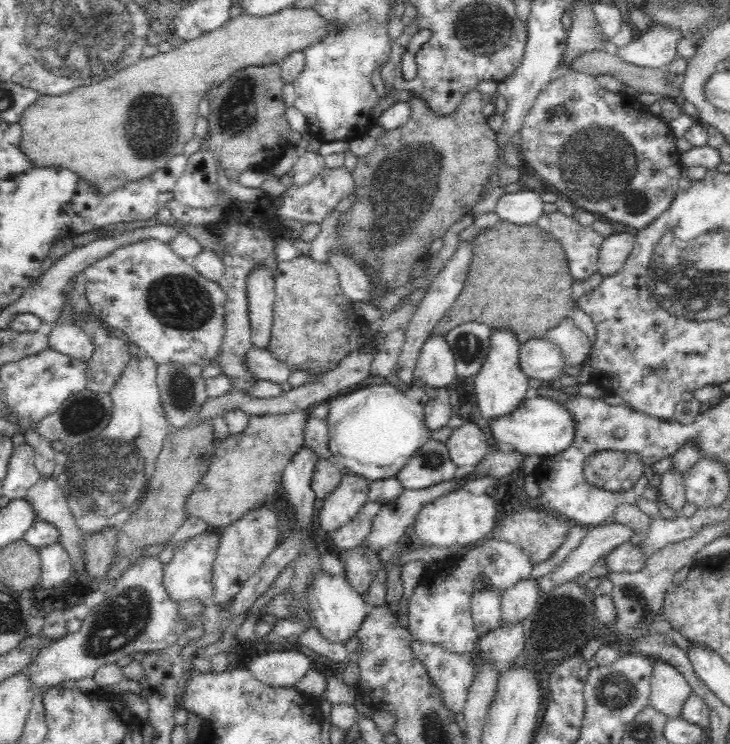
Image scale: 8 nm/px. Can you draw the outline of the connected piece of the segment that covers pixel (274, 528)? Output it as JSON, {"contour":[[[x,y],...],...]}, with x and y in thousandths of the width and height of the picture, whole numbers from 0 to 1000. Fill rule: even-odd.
{"contour":[[[367,675],[342,683],[330,696],[326,696],[312,708],[300,712],[303,726],[299,745],[290,763],[290,780],[293,785],[293,812],[310,812],[315,809],[334,788],[336,782],[356,766],[359,755],[381,734],[381,704],[378,691],[373,688]]]}

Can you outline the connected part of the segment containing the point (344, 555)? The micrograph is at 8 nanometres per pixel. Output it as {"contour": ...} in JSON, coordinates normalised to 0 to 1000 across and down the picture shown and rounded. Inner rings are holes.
{"contour":[[[497,731],[488,734],[485,739],[463,739],[460,742],[471,757],[471,773],[495,798],[507,790],[507,781],[512,770],[526,758],[518,750],[518,745],[500,742]]]}

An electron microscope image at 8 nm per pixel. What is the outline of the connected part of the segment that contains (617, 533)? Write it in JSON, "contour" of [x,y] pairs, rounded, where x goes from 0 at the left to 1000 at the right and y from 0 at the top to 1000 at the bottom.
{"contour":[[[848,703],[808,707],[803,714],[803,720],[773,754],[737,778],[741,796],[751,796],[756,788],[764,788],[773,781],[785,781],[797,769],[805,767],[825,746],[837,742],[847,731],[858,728],[860,722],[868,720],[863,711]]]}

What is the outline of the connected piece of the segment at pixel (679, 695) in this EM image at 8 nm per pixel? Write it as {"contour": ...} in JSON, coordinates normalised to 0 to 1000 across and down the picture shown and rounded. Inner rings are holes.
{"contour":[[[899,887],[893,901],[889,948],[915,966],[933,962],[937,944],[949,931],[945,918],[918,891]]]}

